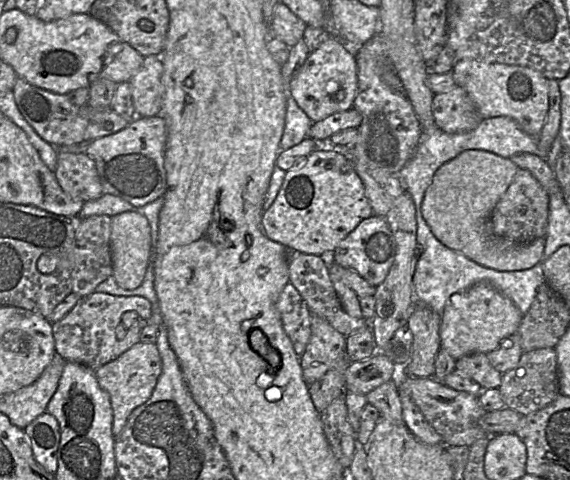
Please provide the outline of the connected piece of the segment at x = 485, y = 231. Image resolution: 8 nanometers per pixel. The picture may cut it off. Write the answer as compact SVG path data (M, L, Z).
M483 150L462 152L443 164L434 174L422 202L422 215L434 236L446 247L460 253L475 263L497 271L527 270L538 263L544 254L545 237L529 243L516 243L496 237L490 226L492 212L507 190L519 167L510 159Z

